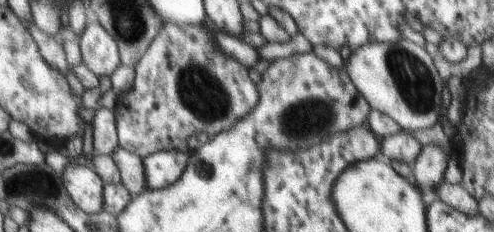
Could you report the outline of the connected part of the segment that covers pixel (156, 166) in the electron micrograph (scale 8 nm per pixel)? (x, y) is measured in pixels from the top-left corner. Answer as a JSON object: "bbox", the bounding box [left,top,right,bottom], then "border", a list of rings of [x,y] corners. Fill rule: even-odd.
{"bbox":[144,149,189,190],"border":[[[166,149],[144,158],[144,173],[149,190],[169,187],[181,180],[189,165],[189,154],[182,149]]]}

